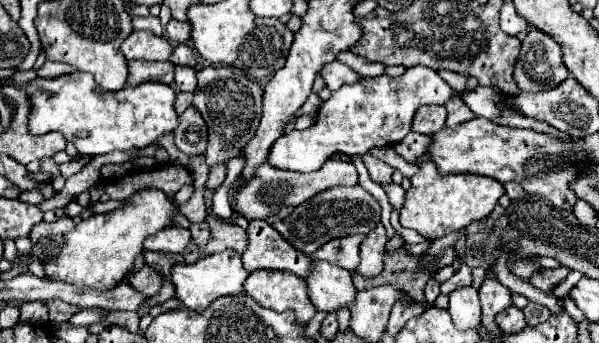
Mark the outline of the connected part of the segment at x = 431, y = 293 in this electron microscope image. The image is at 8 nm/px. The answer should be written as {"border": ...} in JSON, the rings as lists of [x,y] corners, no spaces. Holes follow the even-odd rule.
{"border":[[[430,278],[424,288],[424,296],[429,306],[434,306],[436,298],[440,295],[441,284],[438,284],[434,278]],[[434,285],[434,286],[432,286]]]}

